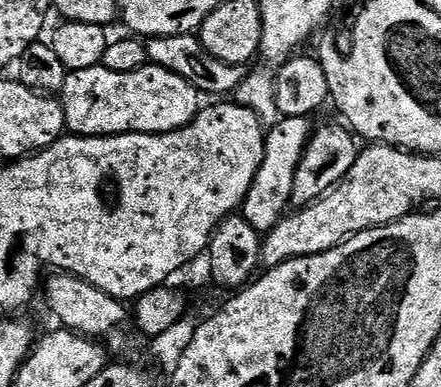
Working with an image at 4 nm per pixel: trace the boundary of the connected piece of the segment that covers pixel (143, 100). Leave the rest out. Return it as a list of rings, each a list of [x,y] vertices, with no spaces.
[[[150,62],[144,64],[142,68],[133,70],[131,73],[118,73],[102,66],[68,71],[61,89],[61,103],[65,114],[65,122],[67,123],[66,131],[77,136],[123,136],[126,132],[172,132],[174,128],[186,126],[197,115],[201,107],[201,101],[199,100],[201,100],[201,93],[192,84],[185,82],[185,78],[181,78],[164,68],[159,68],[156,64]]]

